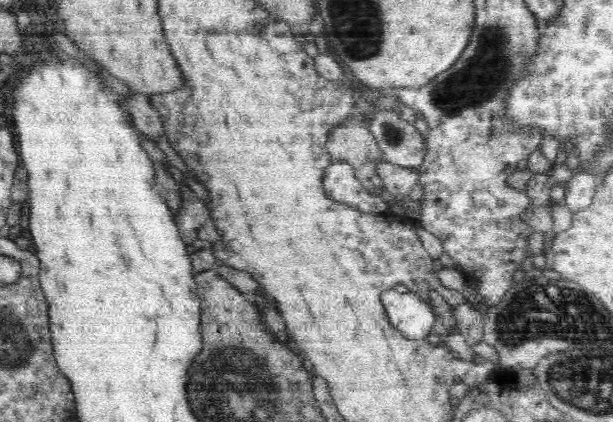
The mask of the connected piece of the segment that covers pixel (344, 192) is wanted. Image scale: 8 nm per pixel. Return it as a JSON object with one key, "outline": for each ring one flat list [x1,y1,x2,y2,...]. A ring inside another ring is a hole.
{"outline":[[333,161,326,168,323,187,336,202,349,204,359,211,380,214,390,211,390,203,380,195,368,193,348,162]]}

